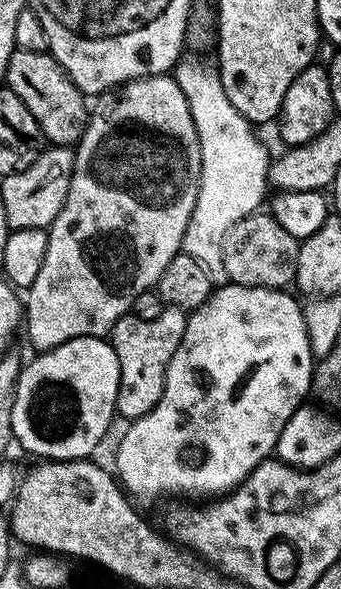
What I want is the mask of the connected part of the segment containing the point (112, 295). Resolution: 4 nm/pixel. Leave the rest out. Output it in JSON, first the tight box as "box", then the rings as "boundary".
{"box":[24,74,202,351],"boundary":[[[153,74],[147,78],[138,78],[134,82],[124,82],[121,86],[101,95],[93,103],[88,114],[86,130],[76,143],[74,150],[74,171],[68,184],[68,196],[64,200],[64,208],[56,216],[56,220],[48,227],[48,252],[44,252],[44,264],[36,280],[32,280],[29,290],[24,294],[24,334],[30,337],[35,351],[51,350],[73,338],[96,338],[109,335],[116,320],[131,313],[134,301],[153,287],[158,278],[168,268],[168,264],[182,248],[184,232],[188,228],[188,220],[192,216],[192,208],[196,208],[196,196],[202,179],[202,157],[200,156],[200,140],[196,132],[196,124],[192,120],[192,112],[188,108],[188,100],[184,92],[180,92],[180,84],[170,74]]]}

